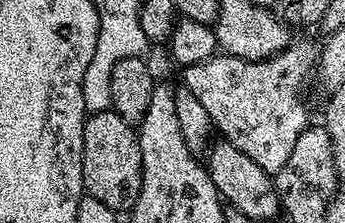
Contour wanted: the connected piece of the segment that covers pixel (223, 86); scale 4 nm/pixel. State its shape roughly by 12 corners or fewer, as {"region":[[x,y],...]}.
{"region":[[319,51],[182,67],[212,127],[269,176],[309,125]]}

